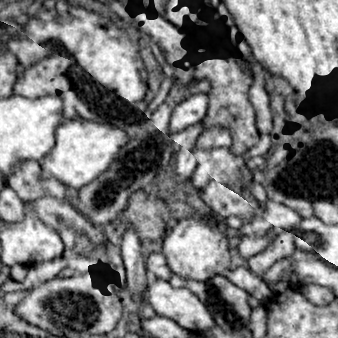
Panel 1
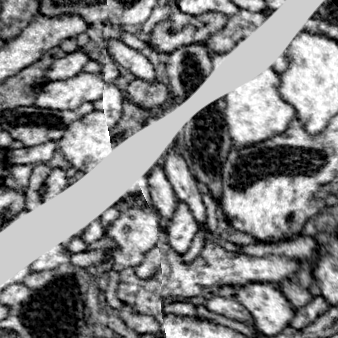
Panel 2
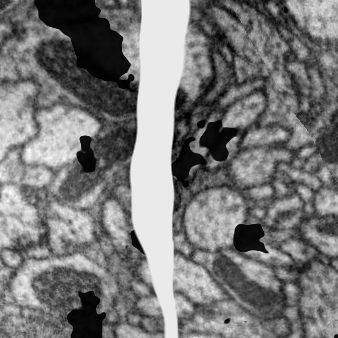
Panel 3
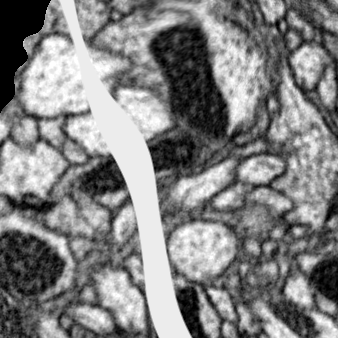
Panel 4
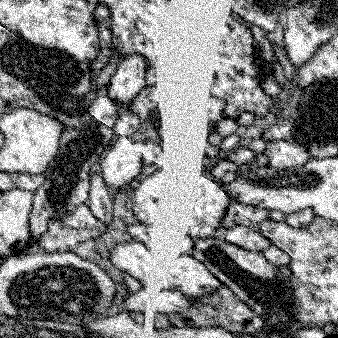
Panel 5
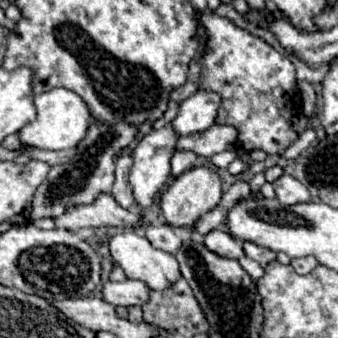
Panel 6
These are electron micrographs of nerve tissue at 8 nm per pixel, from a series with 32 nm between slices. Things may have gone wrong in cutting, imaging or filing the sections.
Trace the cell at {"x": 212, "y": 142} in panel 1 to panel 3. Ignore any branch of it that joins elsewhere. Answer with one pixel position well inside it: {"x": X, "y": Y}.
{"x": 259, "y": 136}

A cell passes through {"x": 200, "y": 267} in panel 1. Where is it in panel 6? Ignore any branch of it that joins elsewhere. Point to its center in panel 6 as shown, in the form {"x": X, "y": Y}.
{"x": 193, "y": 195}

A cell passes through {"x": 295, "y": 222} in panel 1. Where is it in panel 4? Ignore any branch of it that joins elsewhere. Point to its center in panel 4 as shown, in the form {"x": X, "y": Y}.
{"x": 296, "y": 289}

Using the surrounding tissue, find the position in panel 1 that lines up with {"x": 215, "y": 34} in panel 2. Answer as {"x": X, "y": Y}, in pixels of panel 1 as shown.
{"x": 56, "y": 200}

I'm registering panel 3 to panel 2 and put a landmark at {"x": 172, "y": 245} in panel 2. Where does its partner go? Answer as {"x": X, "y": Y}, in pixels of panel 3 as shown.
{"x": 265, "y": 103}

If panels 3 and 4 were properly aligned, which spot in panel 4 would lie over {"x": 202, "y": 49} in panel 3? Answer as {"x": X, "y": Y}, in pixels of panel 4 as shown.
{"x": 256, "y": 88}

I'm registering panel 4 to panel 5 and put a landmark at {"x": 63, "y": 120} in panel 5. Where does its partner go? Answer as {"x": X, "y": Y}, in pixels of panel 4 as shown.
{"x": 173, "y": 121}

